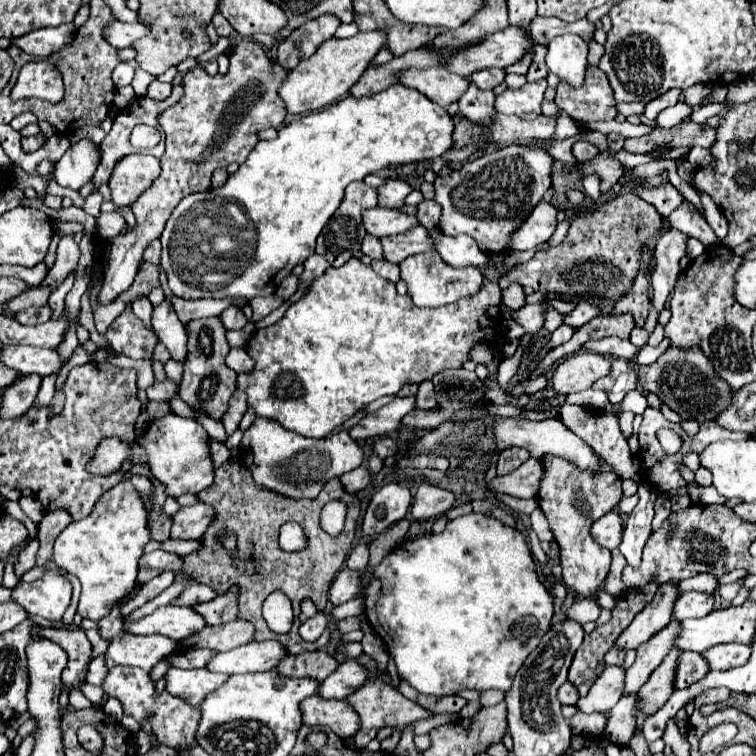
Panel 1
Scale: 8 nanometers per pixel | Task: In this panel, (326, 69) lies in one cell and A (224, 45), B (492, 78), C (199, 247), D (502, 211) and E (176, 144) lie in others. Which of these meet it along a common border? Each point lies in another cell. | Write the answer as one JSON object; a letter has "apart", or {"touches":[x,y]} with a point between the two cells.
{"A":"apart","B":"apart","C":{"touches":[312,112]},"D":"apart","E":{"touches":[280,97]}}

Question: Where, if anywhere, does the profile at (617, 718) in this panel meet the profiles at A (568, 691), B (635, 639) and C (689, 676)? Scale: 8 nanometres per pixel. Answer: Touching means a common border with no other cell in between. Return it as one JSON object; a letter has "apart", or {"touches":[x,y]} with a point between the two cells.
{"A":"apart","B":"apart","C":"apart"}

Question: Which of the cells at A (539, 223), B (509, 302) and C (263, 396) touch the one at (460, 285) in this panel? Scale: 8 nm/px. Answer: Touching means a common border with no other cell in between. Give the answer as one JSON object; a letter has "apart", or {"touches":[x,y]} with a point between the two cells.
{"A":"apart","B":"apart","C":{"touches":[447,303]}}

